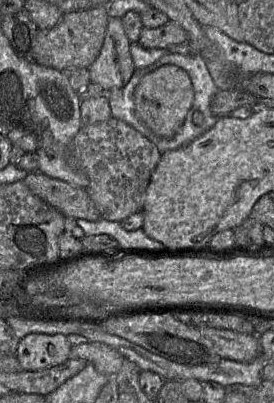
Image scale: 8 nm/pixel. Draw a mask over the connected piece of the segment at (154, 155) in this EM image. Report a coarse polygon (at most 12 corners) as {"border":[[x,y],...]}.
{"border":[[114,117],[82,126],[69,164],[101,219],[142,210],[160,158]]}

